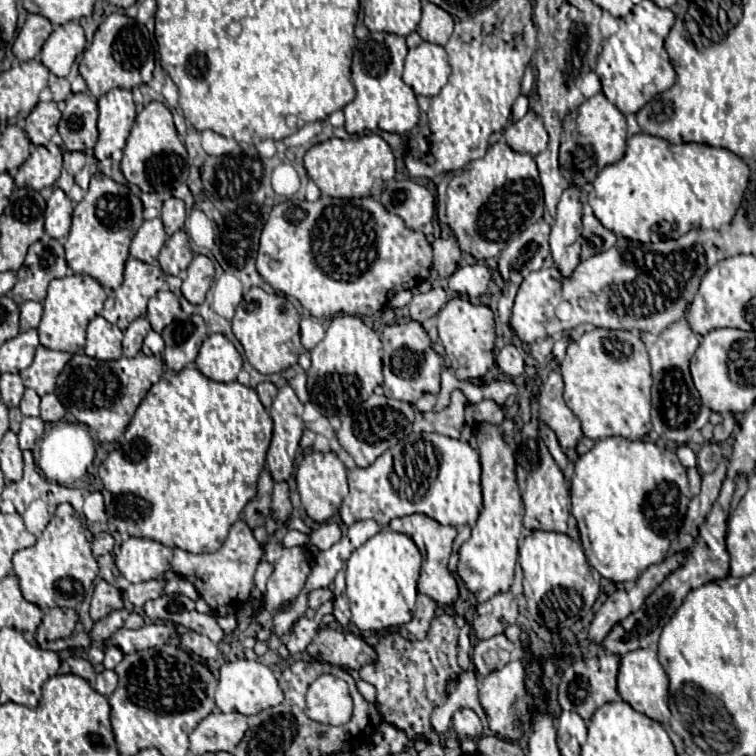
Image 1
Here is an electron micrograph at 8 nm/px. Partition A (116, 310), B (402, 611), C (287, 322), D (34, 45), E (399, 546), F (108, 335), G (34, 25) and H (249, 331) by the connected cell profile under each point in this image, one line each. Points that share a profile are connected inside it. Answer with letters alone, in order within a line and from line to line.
A
B E
C H
D G
F

